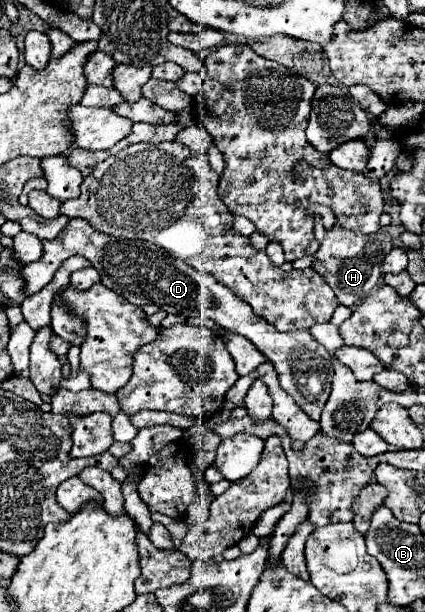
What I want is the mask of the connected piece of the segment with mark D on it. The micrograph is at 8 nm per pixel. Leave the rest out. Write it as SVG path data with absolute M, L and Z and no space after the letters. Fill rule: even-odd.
M70 219L66 231L58 235L54 241L42 241L44 255L38 263L28 263L20 271L20 277L24 281L24 295L38 293L44 285L50 283L60 263L72 255L86 257L96 271L102 277L102 283L112 289L114 293L122 295L130 303L144 307L146 303L154 303L166 313L174 315L186 315L186 317L210 317L216 319L220 327L226 331L234 331L242 337L246 337L254 347L266 355L266 359L276 367L278 379L282 389L292 395L292 399L304 409L304 413L320 421L320 413L324 409L324 403L330 395L330 383L332 383L332 357L326 349L322 349L320 343L308 333L308 329L300 331L286 331L278 333L266 319L258 317L248 303L238 299L234 291L224 287L222 283L216 283L216 279L210 273L196 271L190 265L186 265L182 259L176 259L168 251L146 243L146 241L124 241L110 235L104 235L90 225L86 225L84 219Z

